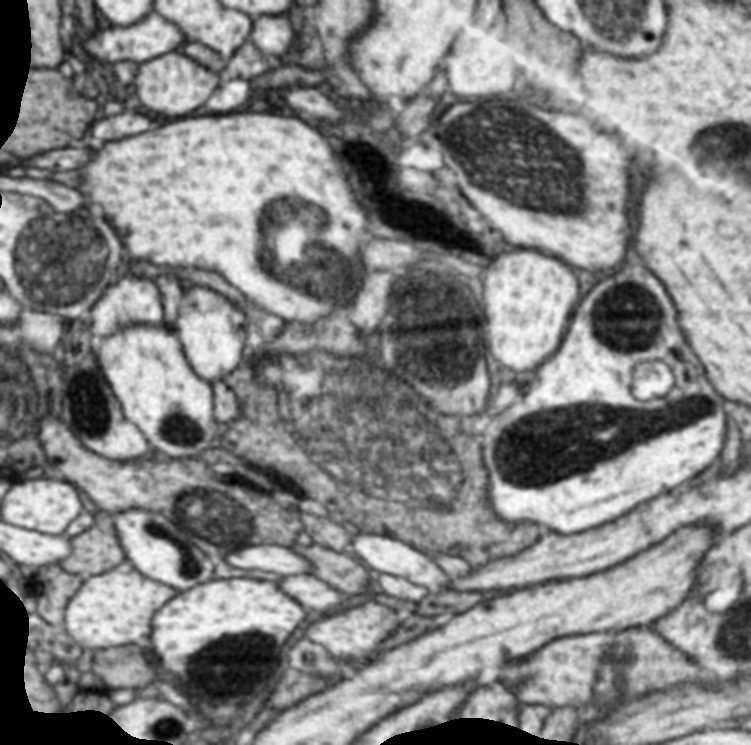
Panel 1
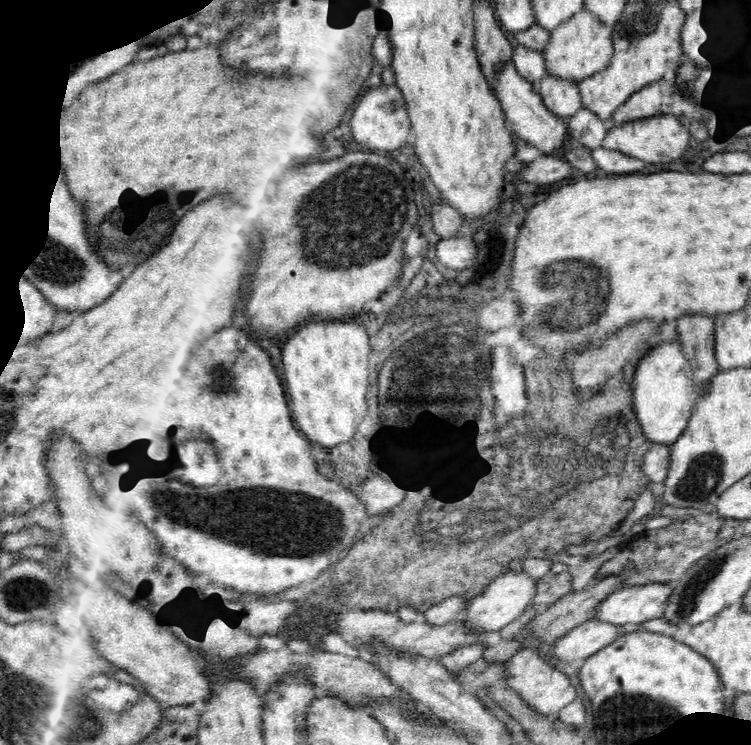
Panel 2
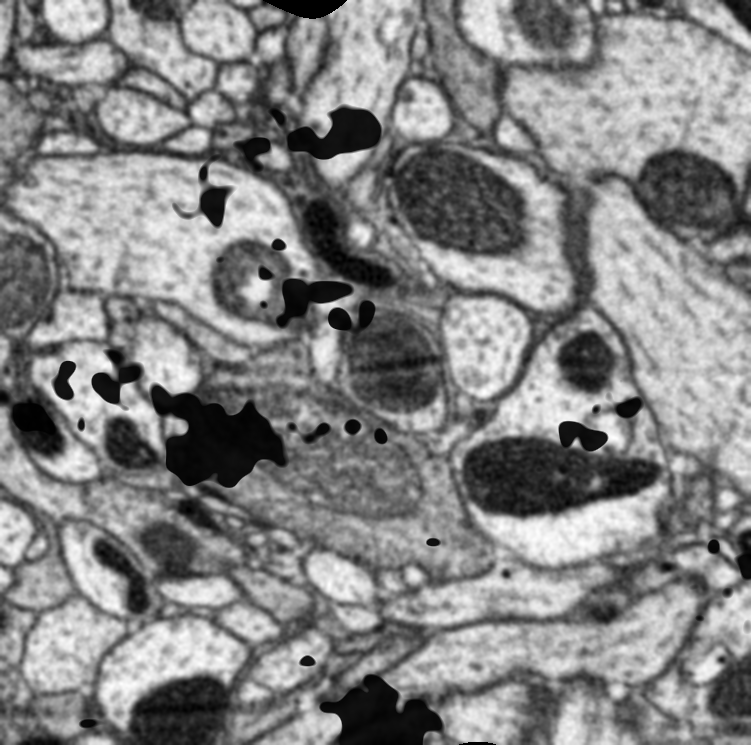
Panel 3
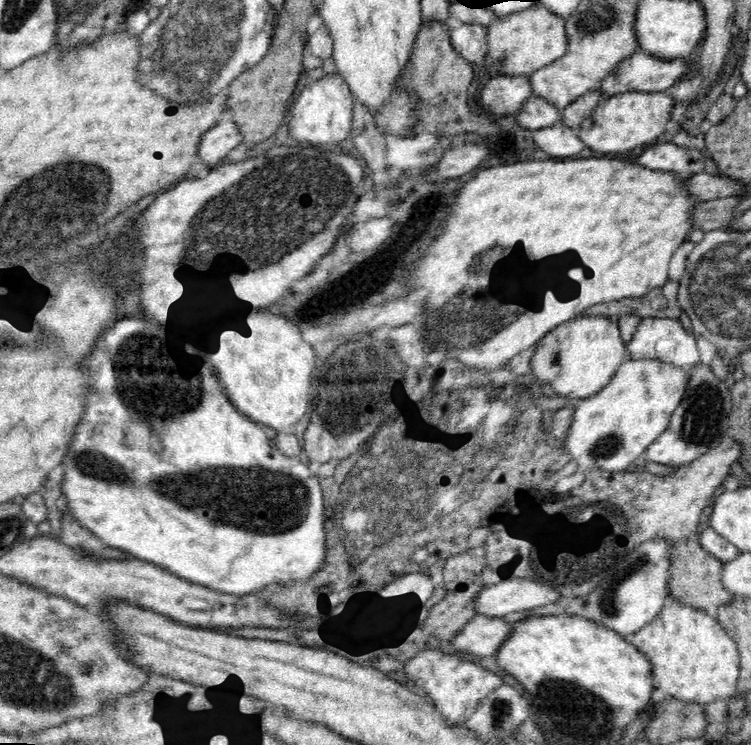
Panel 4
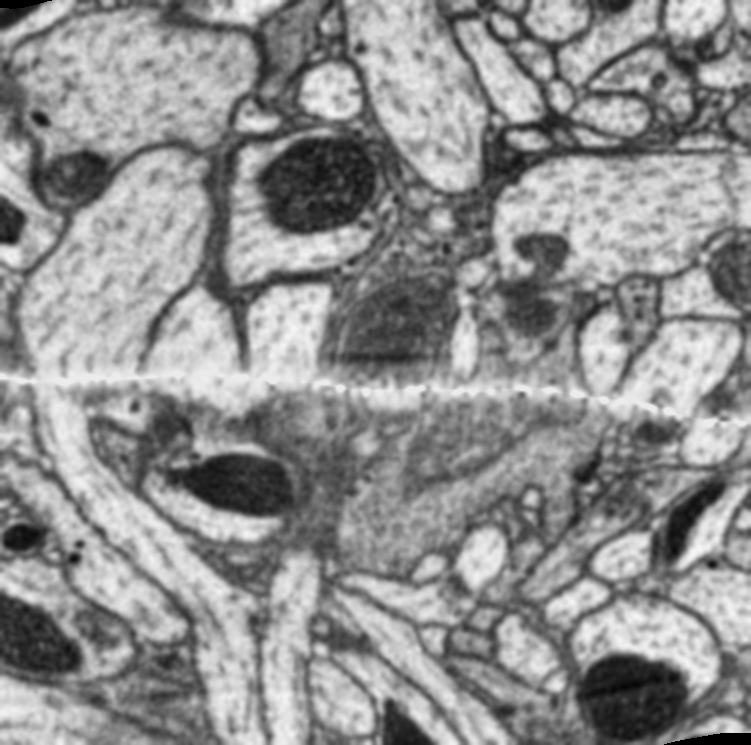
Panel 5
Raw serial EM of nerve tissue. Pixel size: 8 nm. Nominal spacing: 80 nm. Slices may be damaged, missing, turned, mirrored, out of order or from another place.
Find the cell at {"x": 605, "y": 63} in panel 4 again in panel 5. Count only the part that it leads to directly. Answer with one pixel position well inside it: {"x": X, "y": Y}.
{"x": 626, "y": 10}

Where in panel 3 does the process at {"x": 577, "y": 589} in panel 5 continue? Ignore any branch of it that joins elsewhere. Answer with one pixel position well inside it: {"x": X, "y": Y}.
{"x": 255, "y": 626}

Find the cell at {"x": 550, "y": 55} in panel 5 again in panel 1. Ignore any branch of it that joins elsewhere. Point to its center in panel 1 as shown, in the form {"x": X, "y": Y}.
{"x": 272, "y": 35}

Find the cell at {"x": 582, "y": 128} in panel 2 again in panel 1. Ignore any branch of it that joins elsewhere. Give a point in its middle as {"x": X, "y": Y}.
{"x": 246, "y": 62}

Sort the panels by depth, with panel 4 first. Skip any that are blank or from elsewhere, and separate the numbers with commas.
4, 1, 3, 2, 5

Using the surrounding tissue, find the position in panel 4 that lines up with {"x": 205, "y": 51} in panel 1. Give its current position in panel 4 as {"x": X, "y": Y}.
{"x": 586, "y": 94}

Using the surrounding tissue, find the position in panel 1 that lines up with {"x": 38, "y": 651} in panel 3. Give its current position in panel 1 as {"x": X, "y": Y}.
{"x": 80, "y": 607}

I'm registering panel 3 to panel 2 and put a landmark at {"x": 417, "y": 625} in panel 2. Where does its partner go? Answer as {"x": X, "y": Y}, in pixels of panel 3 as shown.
{"x": 405, "y": 586}

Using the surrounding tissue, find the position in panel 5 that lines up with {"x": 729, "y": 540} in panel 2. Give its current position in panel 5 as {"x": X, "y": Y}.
{"x": 694, "y": 489}

